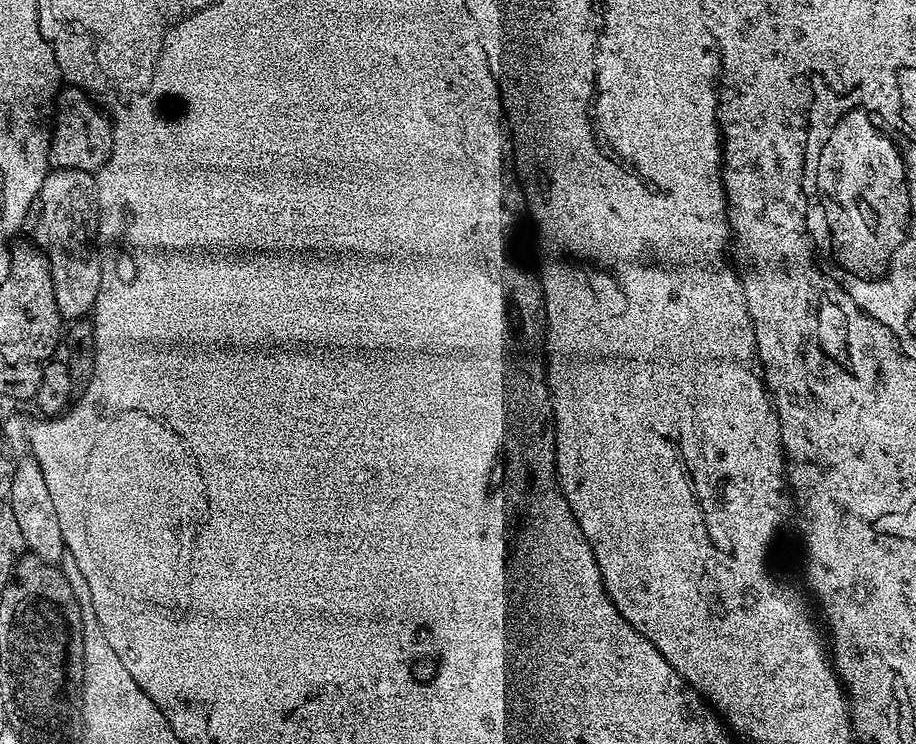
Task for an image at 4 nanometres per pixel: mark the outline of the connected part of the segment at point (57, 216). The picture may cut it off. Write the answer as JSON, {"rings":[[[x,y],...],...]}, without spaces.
{"rings":[[[56,168],[44,177],[38,199],[42,204],[42,218],[34,243],[48,259],[54,282],[54,302],[58,302],[58,310],[65,321],[87,317],[102,282],[100,257],[94,247],[100,218],[95,175],[73,168]]]}

